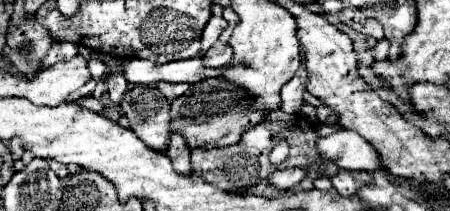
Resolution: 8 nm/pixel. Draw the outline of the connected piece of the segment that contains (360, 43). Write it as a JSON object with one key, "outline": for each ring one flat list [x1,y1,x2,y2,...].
{"outline":[[336,23,336,27,338,27,338,29,342,29,344,33,348,33,348,35,350,35,350,39,354,41,356,51,370,51,370,49,368,49,368,43,366,43,366,37,364,37,362,33,352,31,352,29,350,29,348,25,344,25,344,23]]}

